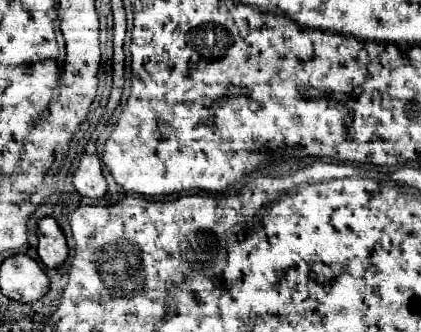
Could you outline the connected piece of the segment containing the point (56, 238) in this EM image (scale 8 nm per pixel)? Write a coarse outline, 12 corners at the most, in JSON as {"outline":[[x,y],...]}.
{"outline":[[53,217],[39,221],[37,253],[49,269],[69,255],[65,235]]}

